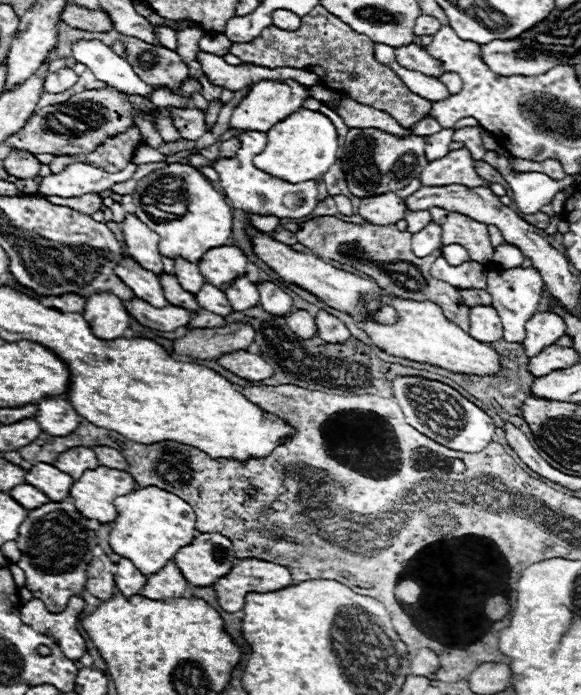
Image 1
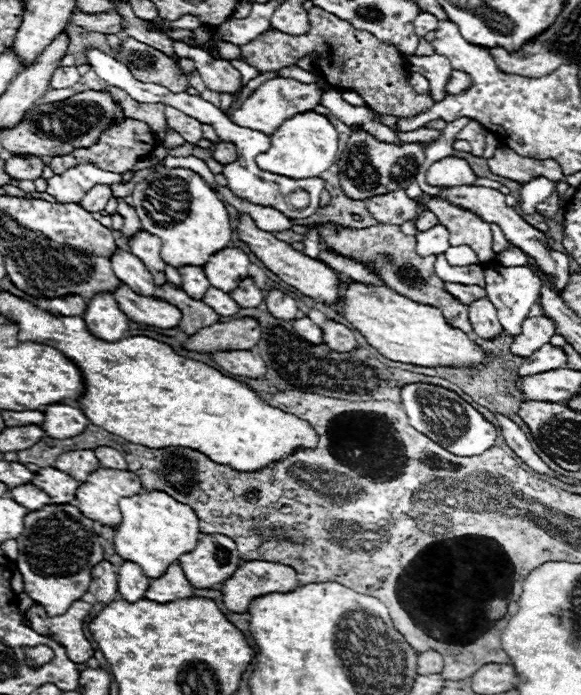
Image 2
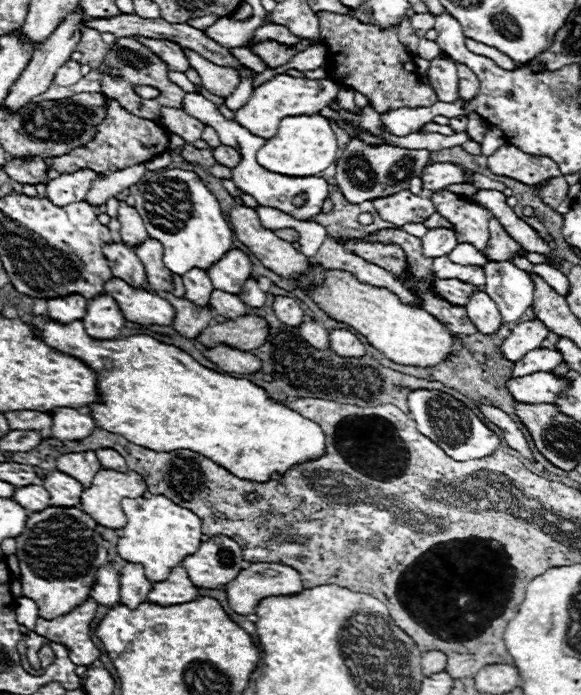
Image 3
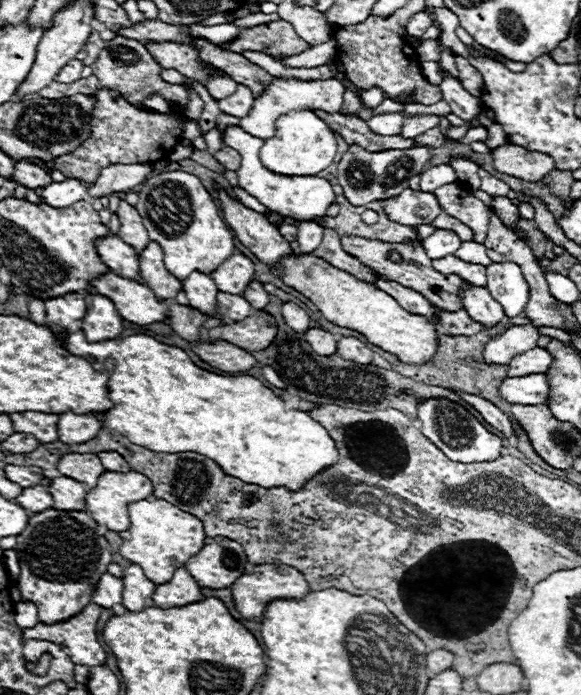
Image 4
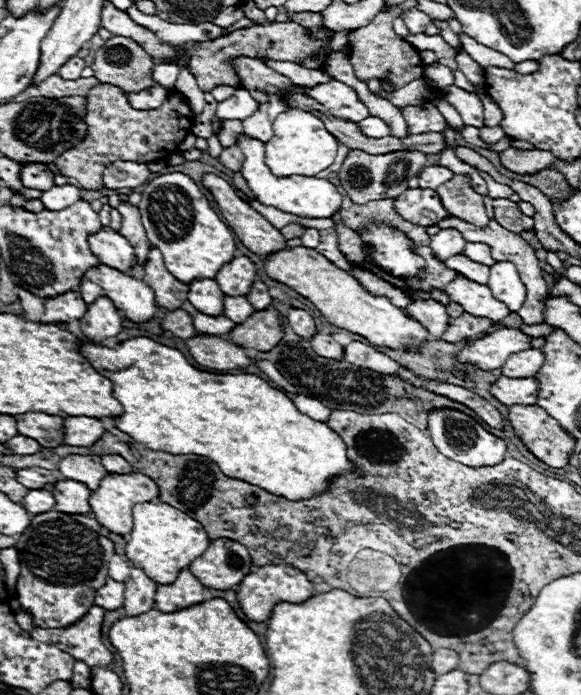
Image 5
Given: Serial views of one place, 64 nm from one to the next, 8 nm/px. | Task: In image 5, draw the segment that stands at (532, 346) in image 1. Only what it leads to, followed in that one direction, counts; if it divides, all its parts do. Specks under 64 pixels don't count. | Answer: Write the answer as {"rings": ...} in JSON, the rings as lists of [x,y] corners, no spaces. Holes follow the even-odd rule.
{"rings":[[[502,328],[494,334],[488,334],[486,338],[472,342],[458,354],[458,358],[464,364],[476,364],[480,370],[494,370],[504,366],[508,356],[532,348],[530,340],[532,336],[524,334],[518,328]]]}

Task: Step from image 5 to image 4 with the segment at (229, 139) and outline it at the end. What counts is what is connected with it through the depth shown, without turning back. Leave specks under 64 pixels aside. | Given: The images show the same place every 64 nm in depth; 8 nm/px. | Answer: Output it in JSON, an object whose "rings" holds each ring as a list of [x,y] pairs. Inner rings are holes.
{"rings":[[[221,112],[216,119],[216,128],[223,135],[228,126],[239,126],[240,119]]]}

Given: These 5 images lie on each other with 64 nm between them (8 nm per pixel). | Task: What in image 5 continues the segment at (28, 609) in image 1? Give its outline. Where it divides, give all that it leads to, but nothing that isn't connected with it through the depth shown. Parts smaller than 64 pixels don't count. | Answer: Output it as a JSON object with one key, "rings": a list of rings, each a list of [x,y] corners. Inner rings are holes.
{"rings":[[[90,606],[88,614],[80,622],[66,628],[32,628],[32,638],[60,646],[68,650],[74,660],[82,660],[88,666],[108,666],[114,656],[102,642],[102,618],[104,612],[100,606]]]}

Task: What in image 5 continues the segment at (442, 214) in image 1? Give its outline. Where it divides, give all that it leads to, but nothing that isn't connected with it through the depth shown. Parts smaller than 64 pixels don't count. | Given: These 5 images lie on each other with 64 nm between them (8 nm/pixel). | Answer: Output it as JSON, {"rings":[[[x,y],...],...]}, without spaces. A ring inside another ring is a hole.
{"rings":[[[454,174],[452,180],[436,188],[436,194],[440,194],[440,202],[444,202],[448,214],[474,226],[486,226],[490,222],[482,196],[470,188],[470,180]]]}

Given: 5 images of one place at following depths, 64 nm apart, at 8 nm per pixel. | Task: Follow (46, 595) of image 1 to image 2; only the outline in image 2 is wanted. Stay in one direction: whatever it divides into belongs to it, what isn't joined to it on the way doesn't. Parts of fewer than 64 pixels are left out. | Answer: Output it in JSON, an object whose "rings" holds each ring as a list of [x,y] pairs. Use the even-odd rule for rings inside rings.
{"rings":[[[48,504],[42,510],[30,512],[28,518],[24,520],[24,530],[22,530],[20,538],[16,538],[16,542],[18,542],[18,550],[20,550],[16,566],[24,578],[24,592],[34,602],[40,602],[44,606],[44,610],[48,612],[48,616],[64,614],[74,600],[82,598],[82,594],[88,590],[88,586],[92,582],[92,574],[90,574],[92,566],[96,562],[100,562],[100,558],[104,558],[100,538],[96,534],[92,534],[92,520],[86,518],[72,504],[68,504],[68,506]]]}

